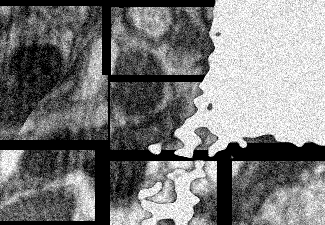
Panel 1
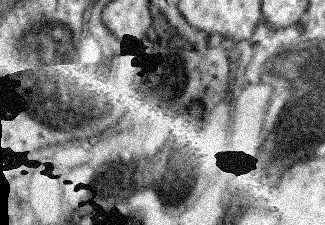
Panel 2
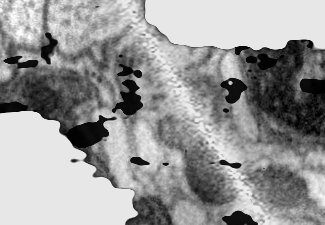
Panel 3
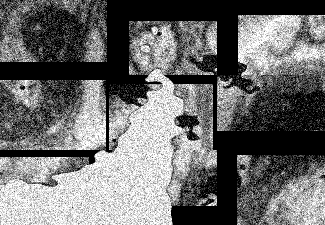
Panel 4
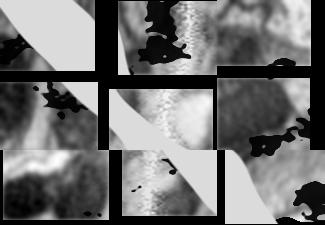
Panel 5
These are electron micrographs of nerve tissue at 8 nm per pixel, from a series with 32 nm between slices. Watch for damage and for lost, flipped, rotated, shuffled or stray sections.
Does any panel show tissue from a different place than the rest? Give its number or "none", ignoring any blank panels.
none

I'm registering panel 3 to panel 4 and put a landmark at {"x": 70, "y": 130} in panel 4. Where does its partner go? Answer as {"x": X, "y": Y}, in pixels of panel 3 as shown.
{"x": 261, "y": 132}

